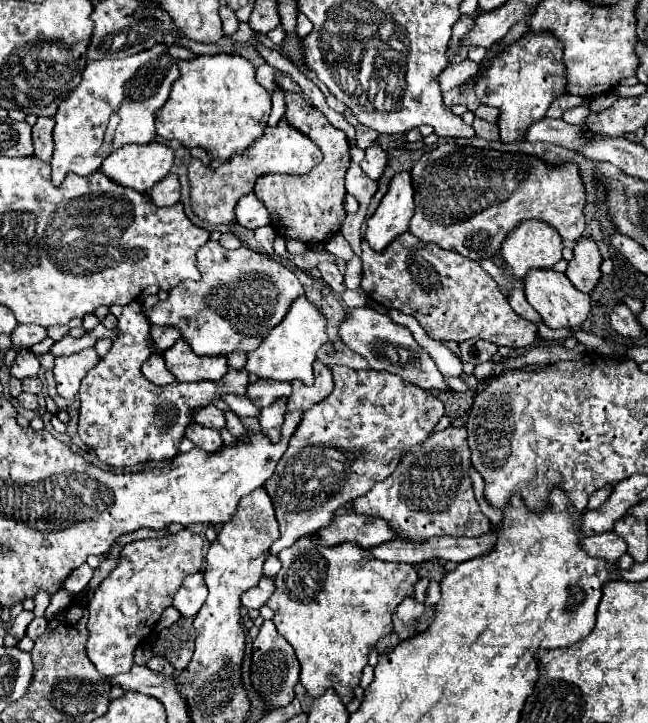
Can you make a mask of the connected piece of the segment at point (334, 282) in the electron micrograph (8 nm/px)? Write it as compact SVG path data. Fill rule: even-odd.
M324 261L324 263L318 265L318 269L320 269L320 273L322 273L322 279L324 279L334 291L344 291L344 289L346 289L346 287L344 287L344 277L342 277L342 273L338 271L338 267L336 267L334 263Z

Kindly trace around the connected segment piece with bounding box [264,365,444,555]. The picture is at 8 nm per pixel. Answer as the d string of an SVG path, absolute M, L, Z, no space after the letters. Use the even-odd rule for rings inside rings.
M334 367L334 391L330 397L308 409L298 423L298 429L288 441L288 449L276 465L274 475L266 481L264 489L268 491L276 519L280 523L280 539L272 543L270 553L278 555L282 549L294 545L300 537L316 533L316 529L330 525L334 519L334 511L358 495L366 495L372 485L390 477L398 465L398 461L418 443L430 437L440 417L444 415L444 403L420 389L418 385L410 385L402 381L398 375L386 371L372 369L350 369L350 367Z

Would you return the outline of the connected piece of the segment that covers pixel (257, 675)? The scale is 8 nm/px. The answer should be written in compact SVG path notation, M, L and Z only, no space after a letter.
M264 621L258 637L254 639L254 655L252 655L252 685L258 689L262 697L270 703L270 707L284 707L294 699L294 685L298 683L300 665L292 645L276 631L272 621Z

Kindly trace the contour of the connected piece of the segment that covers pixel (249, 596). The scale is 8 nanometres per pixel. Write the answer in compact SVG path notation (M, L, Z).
M262 577L256 587L248 589L242 595L242 605L246 609L260 609L262 605L266 605L266 601L272 593L274 593L274 577Z

